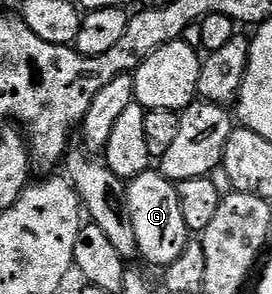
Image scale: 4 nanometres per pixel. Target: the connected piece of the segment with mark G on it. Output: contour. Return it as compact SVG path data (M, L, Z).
M152 168L127 182L127 199L129 216L133 216L133 232L137 232L139 258L159 268L173 264L173 260L185 252L189 241L185 216L181 216L178 185L170 182L158 169Z

